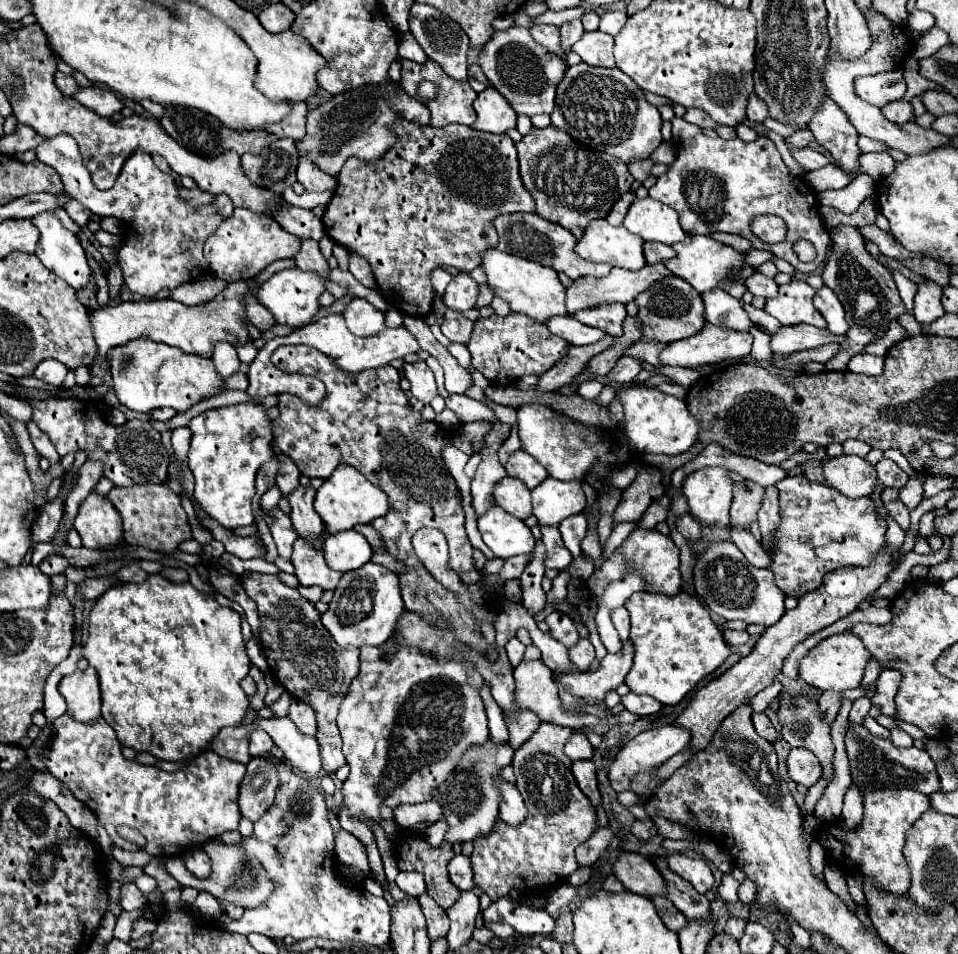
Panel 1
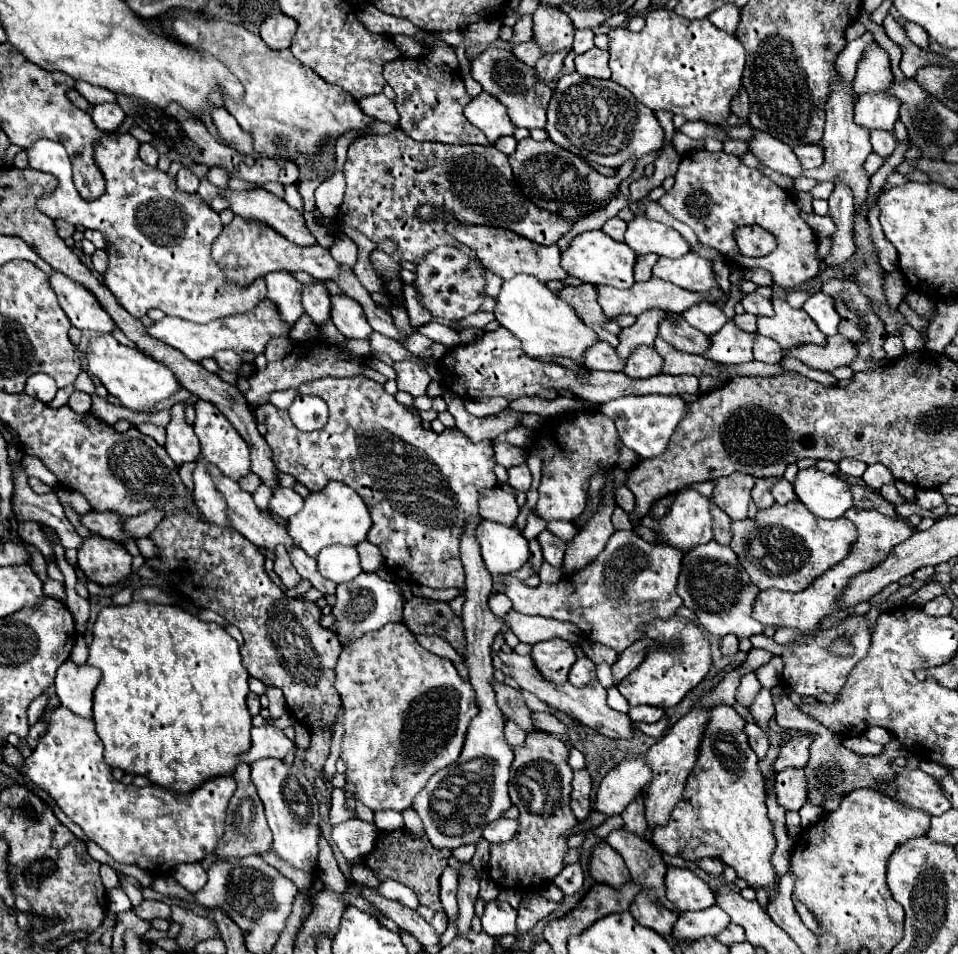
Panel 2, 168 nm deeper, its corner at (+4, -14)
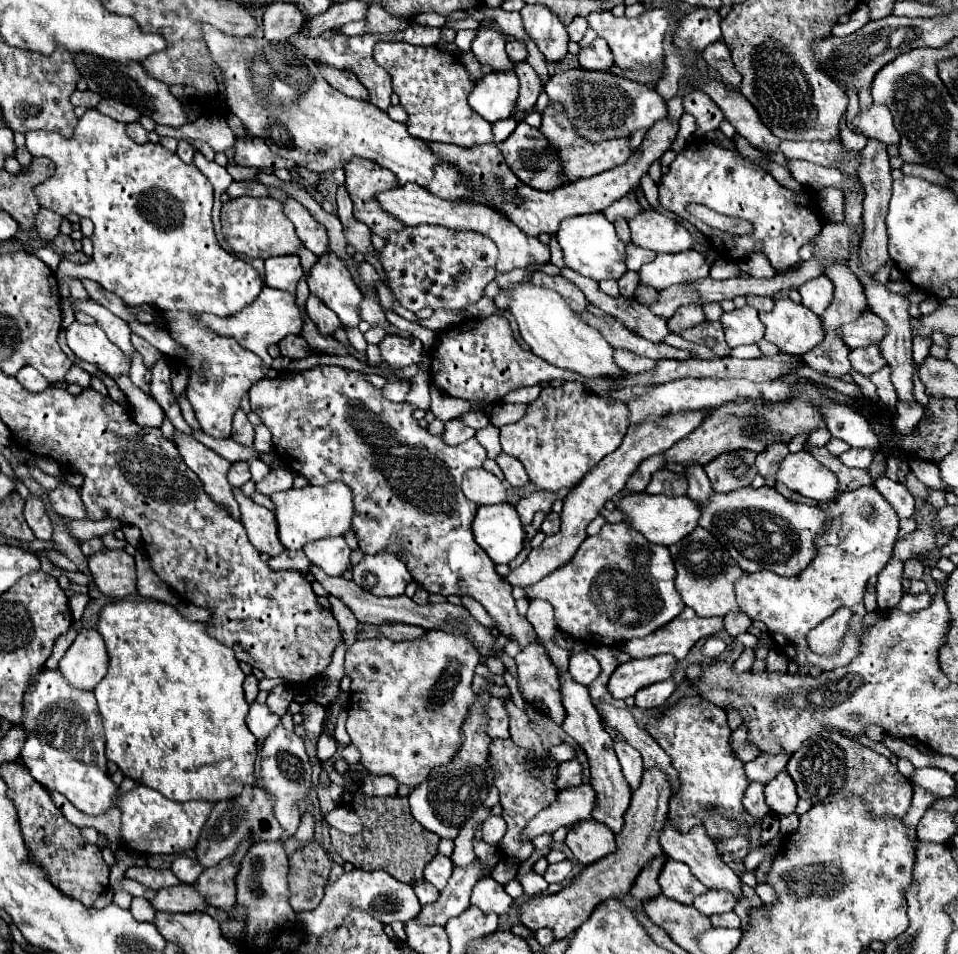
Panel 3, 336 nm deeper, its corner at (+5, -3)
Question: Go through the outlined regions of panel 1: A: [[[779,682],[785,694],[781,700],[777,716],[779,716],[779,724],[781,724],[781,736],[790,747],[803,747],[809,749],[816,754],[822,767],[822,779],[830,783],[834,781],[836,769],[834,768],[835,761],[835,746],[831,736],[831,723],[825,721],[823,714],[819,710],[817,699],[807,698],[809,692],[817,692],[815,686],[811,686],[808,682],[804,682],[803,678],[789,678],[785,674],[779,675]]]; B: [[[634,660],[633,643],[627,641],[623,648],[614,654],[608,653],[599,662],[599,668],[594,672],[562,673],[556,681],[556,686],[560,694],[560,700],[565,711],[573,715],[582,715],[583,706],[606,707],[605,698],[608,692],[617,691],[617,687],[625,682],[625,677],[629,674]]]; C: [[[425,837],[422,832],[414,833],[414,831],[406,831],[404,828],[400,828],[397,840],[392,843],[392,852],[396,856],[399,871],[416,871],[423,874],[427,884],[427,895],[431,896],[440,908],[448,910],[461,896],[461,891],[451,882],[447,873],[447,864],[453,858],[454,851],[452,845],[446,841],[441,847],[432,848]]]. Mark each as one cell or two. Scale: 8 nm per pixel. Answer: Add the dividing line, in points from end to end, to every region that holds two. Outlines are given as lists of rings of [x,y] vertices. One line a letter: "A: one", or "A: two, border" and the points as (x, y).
A: one
B: one
C: one

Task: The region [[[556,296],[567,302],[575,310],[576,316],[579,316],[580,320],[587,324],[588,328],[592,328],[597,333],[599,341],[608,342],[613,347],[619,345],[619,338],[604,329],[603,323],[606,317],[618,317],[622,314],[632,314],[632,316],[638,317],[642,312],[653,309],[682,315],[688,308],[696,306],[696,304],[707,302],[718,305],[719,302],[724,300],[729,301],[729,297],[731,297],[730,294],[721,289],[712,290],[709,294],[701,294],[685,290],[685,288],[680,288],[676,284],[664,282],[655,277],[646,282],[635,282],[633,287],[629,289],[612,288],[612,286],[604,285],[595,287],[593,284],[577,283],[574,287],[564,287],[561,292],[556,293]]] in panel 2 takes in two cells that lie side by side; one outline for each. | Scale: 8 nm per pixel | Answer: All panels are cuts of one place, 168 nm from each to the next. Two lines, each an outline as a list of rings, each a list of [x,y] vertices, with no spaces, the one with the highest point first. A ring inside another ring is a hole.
[[[652,277],[646,282],[635,282],[632,288],[619,289],[612,288],[612,286],[596,286],[598,292],[598,301],[600,308],[603,310],[606,317],[618,317],[622,314],[632,314],[632,316],[638,317],[642,312],[650,311],[653,309],[660,309],[666,311],[666,313],[672,312],[676,314],[683,314],[688,308],[696,306],[701,303],[711,303],[718,305],[719,302],[724,300],[729,301],[730,294],[724,292],[724,290],[712,290],[709,294],[701,294],[699,292],[693,292],[680,288],[676,284],[671,282],[664,282],[660,278]]]
[[[577,283],[574,287],[566,286],[556,296],[567,302],[575,310],[576,316],[597,333],[599,341],[608,342],[613,347],[619,345],[617,335],[607,332],[603,327],[606,314],[600,308],[598,292],[593,284]]]

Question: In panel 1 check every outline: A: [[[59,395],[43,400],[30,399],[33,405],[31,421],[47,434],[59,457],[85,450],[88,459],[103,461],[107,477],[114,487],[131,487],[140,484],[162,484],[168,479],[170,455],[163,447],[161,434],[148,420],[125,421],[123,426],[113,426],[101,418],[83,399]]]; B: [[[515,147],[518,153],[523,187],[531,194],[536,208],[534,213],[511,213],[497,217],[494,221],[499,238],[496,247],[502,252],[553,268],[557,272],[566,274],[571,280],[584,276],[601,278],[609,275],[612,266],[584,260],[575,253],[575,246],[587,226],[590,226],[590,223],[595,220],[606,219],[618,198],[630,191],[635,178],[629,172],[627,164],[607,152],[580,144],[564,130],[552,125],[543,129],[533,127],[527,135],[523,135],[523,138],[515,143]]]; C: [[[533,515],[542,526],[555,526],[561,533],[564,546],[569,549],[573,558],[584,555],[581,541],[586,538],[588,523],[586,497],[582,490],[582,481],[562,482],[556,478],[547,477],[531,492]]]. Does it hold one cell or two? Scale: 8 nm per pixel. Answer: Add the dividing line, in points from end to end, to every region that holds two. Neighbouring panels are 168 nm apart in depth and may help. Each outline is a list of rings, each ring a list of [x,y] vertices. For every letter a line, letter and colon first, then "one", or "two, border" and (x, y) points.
A: one
B: two, border (534, 213), (541, 215), (549, 221), (559, 223), (578, 238)
C: two, border (584, 512), (575, 513), (565, 518), (559, 526)

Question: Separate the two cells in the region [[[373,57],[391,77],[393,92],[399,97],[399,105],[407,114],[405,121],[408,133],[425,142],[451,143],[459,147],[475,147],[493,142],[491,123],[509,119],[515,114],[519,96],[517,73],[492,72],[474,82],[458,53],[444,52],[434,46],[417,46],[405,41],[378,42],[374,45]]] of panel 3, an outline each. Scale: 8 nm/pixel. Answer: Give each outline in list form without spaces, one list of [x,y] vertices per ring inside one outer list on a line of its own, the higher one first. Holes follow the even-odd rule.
[[[405,41],[378,42],[374,45],[373,57],[391,77],[393,92],[399,97],[399,105],[407,114],[405,121],[408,133],[425,142],[451,143],[459,147],[475,147],[493,142],[492,127],[489,121],[480,117],[468,105],[468,95],[475,82],[461,63],[458,53],[444,52],[434,46],[417,46]]]
[[[492,72],[475,82],[468,95],[468,105],[490,123],[509,119],[515,114],[519,96],[517,73]]]

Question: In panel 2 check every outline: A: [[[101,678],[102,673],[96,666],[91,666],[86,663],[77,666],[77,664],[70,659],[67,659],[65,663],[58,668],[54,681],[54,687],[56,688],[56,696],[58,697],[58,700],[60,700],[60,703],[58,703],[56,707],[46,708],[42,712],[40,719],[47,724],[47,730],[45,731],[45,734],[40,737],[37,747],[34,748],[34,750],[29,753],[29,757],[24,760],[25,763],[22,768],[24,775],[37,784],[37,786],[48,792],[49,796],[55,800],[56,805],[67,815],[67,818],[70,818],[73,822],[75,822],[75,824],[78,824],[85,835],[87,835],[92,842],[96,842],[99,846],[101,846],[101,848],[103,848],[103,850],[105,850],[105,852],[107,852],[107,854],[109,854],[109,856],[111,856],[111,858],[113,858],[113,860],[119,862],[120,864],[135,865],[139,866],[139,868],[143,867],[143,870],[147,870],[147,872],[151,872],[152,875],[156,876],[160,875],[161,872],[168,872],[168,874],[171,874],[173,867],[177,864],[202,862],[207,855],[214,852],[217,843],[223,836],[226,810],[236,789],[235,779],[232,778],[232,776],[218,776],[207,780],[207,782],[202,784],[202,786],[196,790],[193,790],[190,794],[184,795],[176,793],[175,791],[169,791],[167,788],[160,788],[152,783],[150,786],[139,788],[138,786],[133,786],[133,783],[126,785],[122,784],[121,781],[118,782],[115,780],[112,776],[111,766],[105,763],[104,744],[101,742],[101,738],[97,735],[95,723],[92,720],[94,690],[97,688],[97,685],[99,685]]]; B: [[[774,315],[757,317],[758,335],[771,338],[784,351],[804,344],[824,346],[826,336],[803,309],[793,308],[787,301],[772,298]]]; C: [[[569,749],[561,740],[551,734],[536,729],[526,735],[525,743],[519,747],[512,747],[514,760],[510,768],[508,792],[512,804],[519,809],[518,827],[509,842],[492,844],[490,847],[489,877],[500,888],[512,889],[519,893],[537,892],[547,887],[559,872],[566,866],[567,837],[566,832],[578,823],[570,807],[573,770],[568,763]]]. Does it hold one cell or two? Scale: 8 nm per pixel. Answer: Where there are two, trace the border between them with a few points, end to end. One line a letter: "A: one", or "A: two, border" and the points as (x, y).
A: two, border (60, 703), (75, 714), (91, 718)
B: one
C: one

